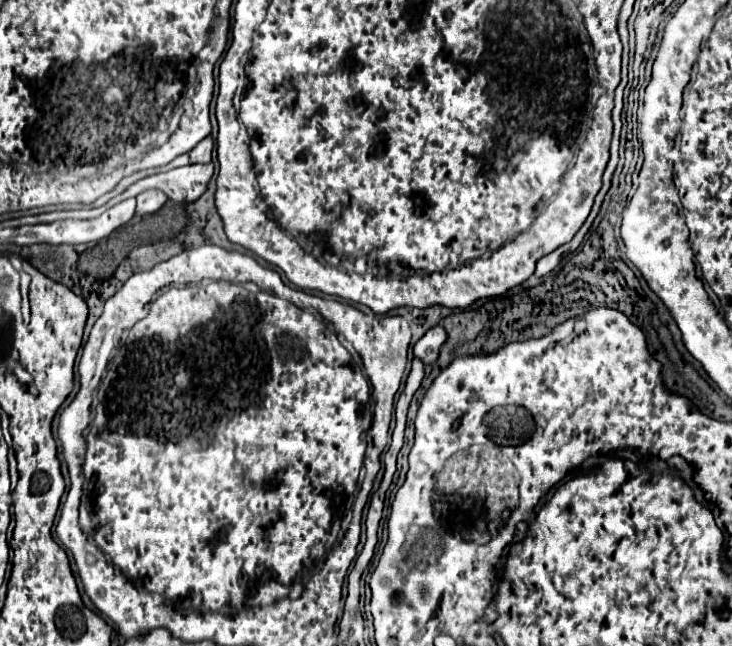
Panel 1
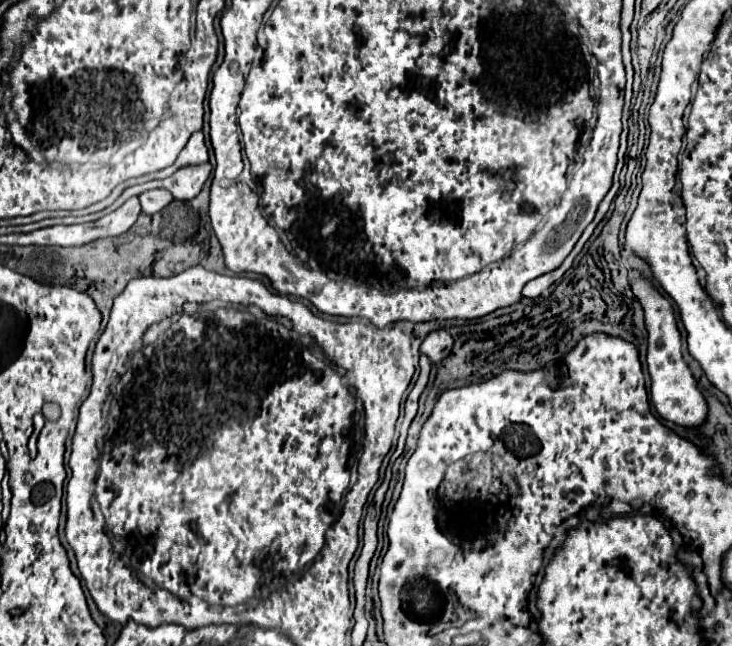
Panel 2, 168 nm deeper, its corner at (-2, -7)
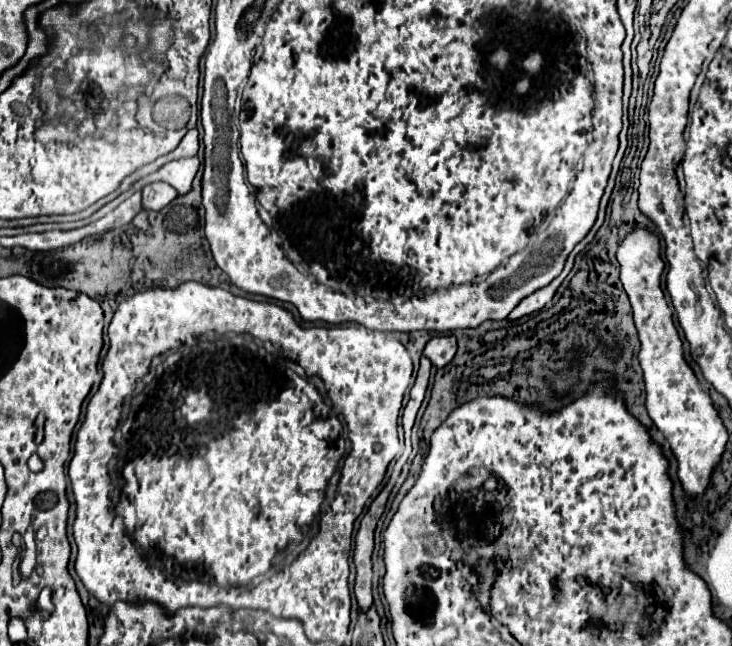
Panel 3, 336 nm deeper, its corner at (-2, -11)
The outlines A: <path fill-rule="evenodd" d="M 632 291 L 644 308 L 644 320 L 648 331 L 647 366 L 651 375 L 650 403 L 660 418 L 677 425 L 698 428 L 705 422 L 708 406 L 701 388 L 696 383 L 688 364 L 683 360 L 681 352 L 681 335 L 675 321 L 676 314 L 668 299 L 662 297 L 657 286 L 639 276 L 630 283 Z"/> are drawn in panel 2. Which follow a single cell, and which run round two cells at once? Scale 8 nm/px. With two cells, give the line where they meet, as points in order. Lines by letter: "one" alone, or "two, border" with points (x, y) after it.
A: one

